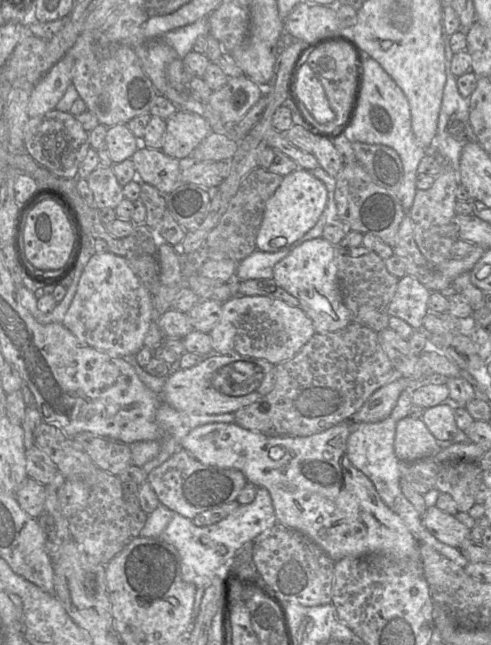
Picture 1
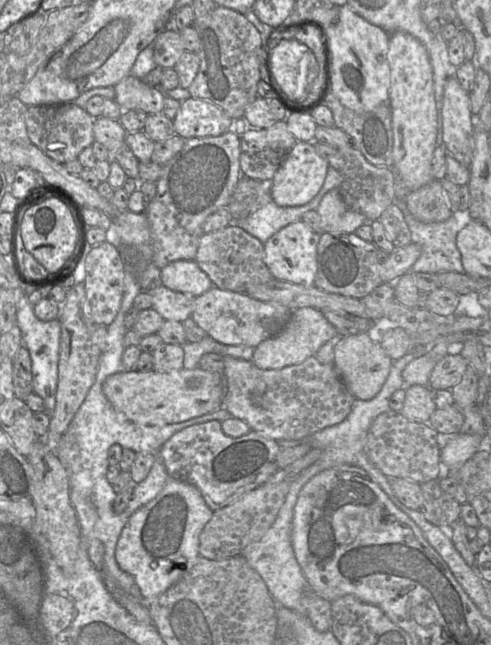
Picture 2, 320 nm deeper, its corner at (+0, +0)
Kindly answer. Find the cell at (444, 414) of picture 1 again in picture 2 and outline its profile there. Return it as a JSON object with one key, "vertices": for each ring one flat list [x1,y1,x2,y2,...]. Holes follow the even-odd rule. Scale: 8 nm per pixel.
{"vertices":[[422,385,406,386,406,397,400,413,410,421,428,423,437,409,432,398,431,388]]}

